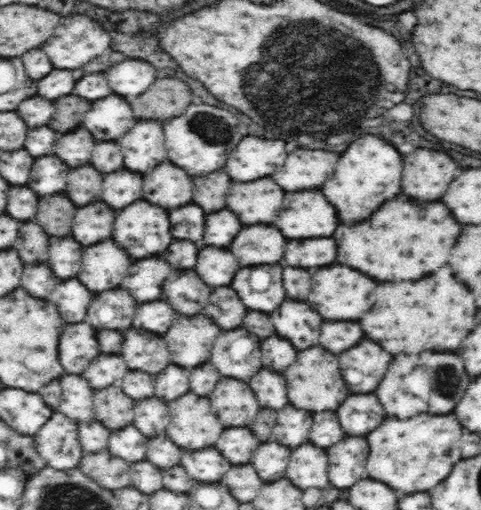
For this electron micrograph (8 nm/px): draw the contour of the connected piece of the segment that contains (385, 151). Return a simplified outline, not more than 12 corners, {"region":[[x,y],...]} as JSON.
{"region":[[366,134],[320,192],[340,222],[366,220],[402,190],[402,156]]}

